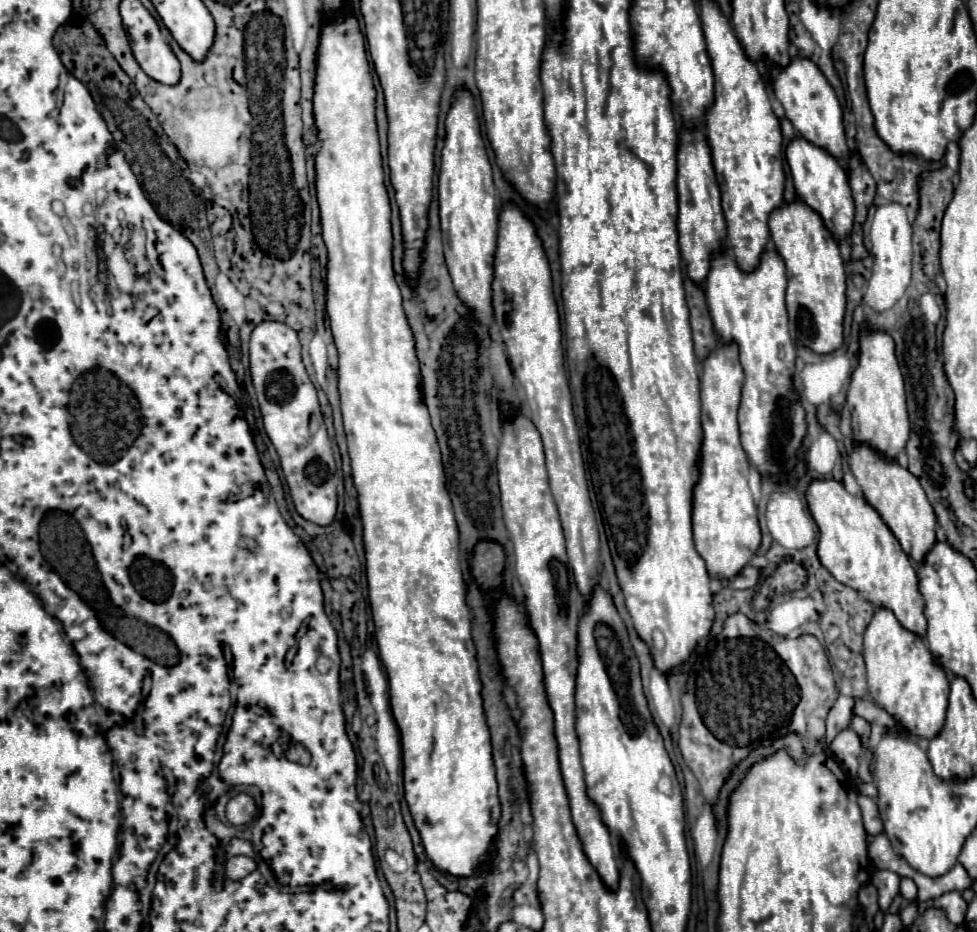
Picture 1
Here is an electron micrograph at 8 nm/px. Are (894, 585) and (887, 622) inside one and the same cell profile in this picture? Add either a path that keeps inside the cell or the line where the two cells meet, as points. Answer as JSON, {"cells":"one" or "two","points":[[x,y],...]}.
{"cells":"two","points":[[876,607],[891,609],[905,629],[924,637]]}

